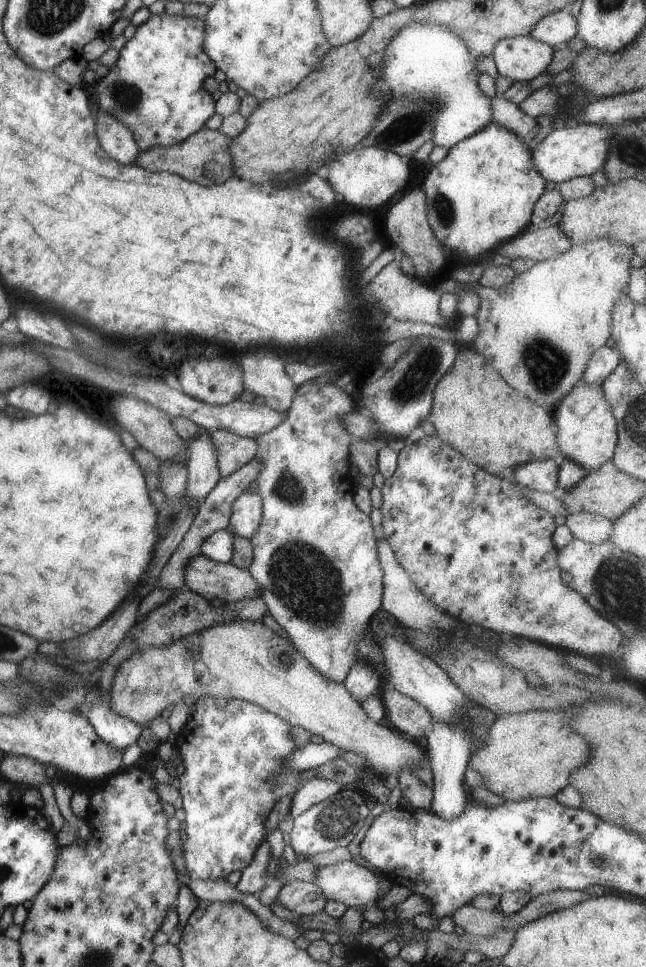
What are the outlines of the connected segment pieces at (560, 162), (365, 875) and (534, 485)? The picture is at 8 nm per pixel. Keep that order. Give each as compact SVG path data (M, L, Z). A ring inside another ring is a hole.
M580 123L575 127L557 127L531 150L532 160L538 172L557 185L575 178L591 176L602 171L608 158L614 128L608 125Z
M355 861L319 866L316 883L328 899L356 908L374 905L381 898L381 878Z
M554 459L516 465L509 475L518 485L543 493L554 493L559 486L559 466Z

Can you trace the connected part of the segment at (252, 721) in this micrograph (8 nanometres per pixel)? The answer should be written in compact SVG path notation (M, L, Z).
M197 697L195 702L192 702L189 706L187 721L177 734L174 744L184 765L184 773L179 776L176 784L181 792L182 800L184 800L183 808L186 813L184 820L186 822L186 835L183 844L185 868L181 873L184 879L224 879L231 872L244 870L252 862L258 847L268 840L271 832L278 829L280 821L284 820L288 814L291 814L292 799L298 792L298 789L306 782L300 779L298 771L289 771L289 768L285 765L296 750L296 747L298 747L293 739L291 728L291 724L287 720L282 720L279 716L264 710L261 706L240 699Z

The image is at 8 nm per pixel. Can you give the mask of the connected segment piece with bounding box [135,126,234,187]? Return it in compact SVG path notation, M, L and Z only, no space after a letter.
M205 126L184 142L140 151L136 156L135 164L150 172L168 171L204 187L221 185L232 176L234 170L229 153L231 141L232 139L222 134L219 129L209 129Z

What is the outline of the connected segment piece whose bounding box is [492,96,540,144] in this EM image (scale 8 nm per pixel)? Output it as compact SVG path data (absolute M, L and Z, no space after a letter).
M503 96L492 98L493 120L516 133L525 144L536 138L538 134L537 119L529 117L520 105L507 101Z

